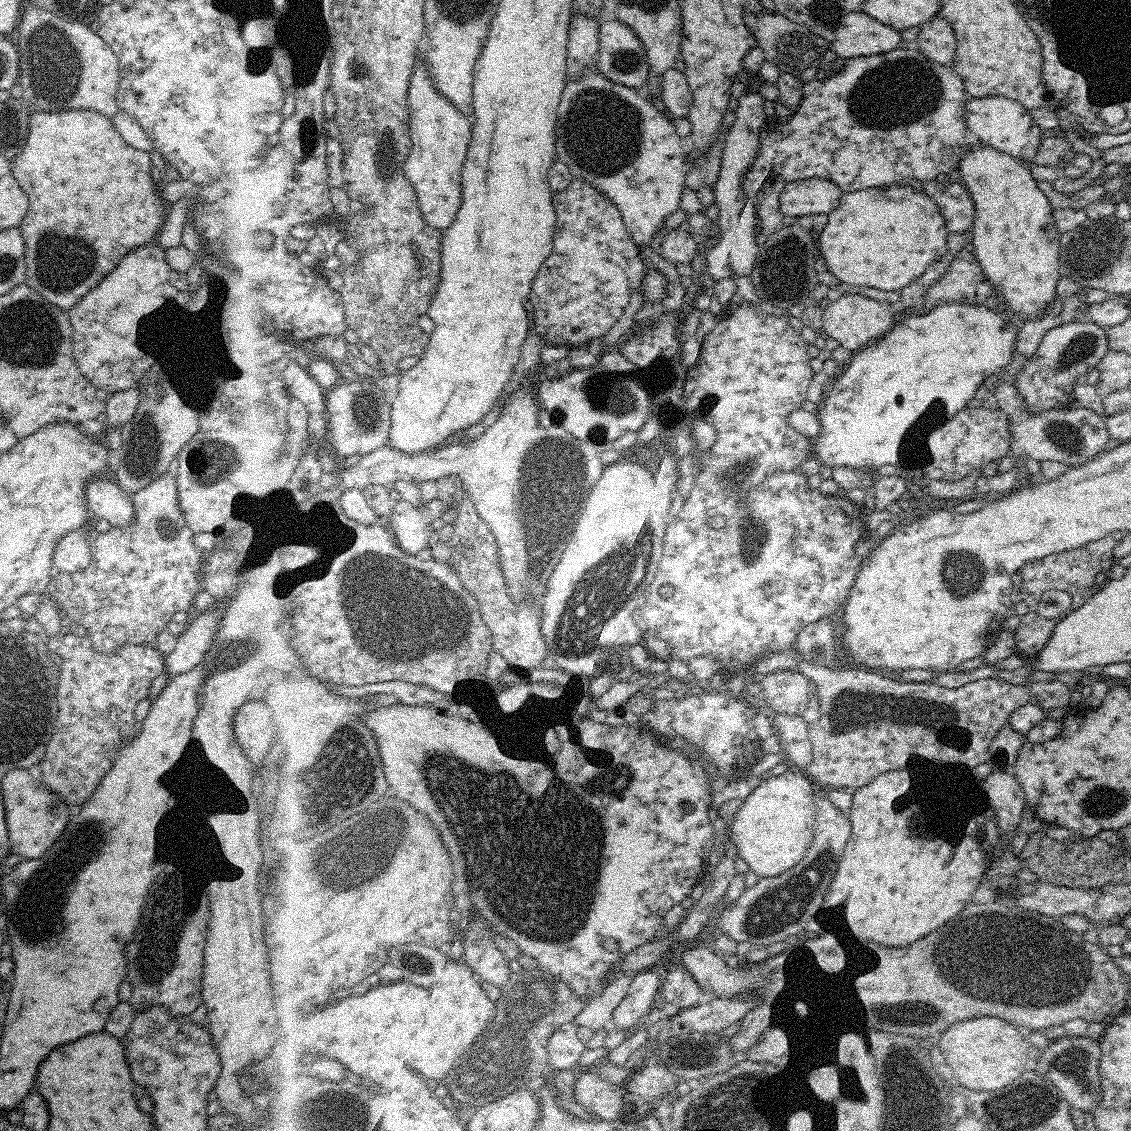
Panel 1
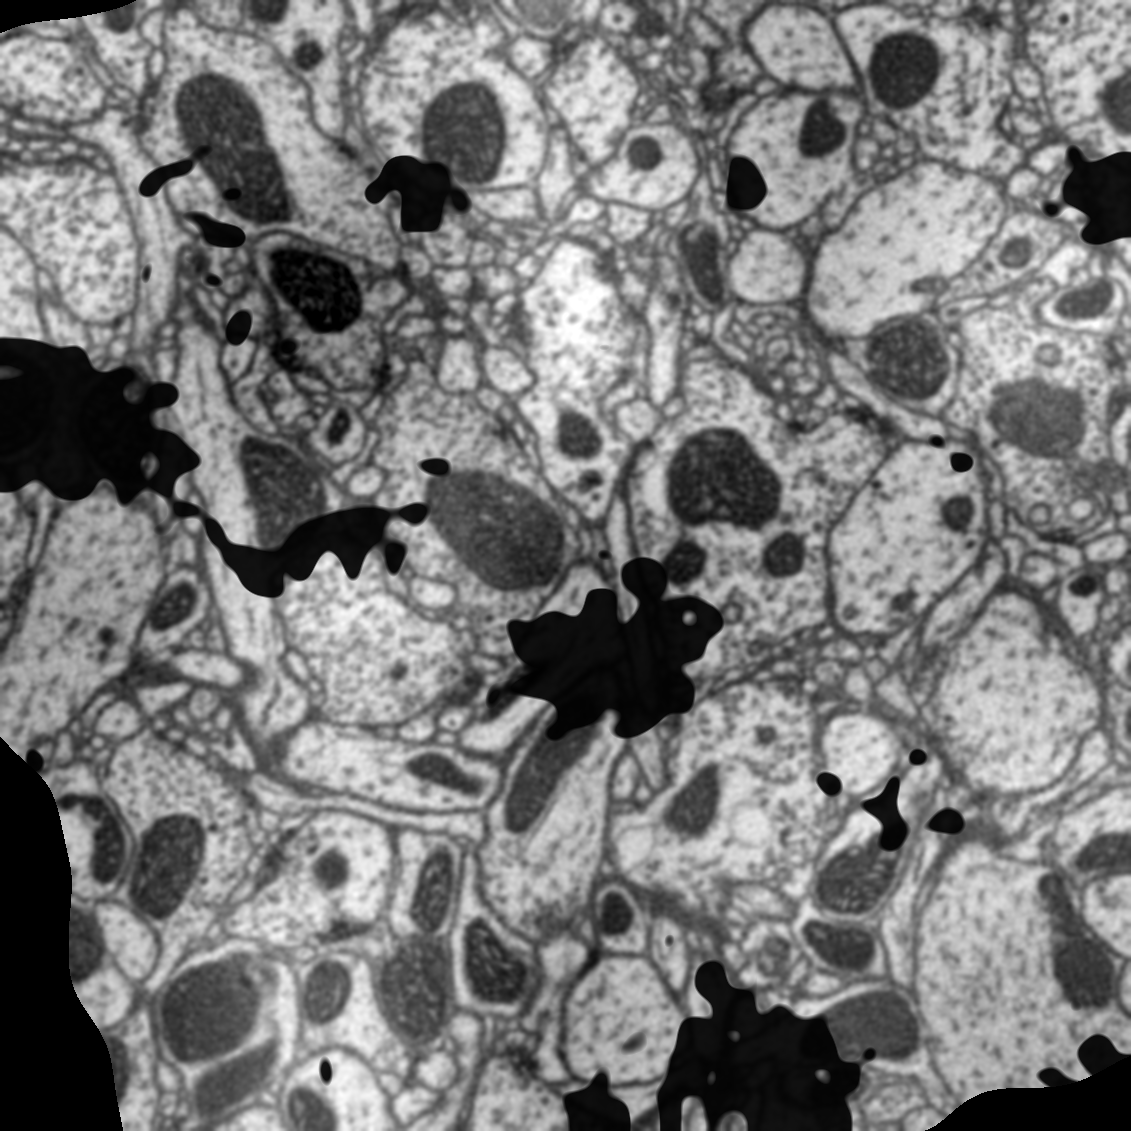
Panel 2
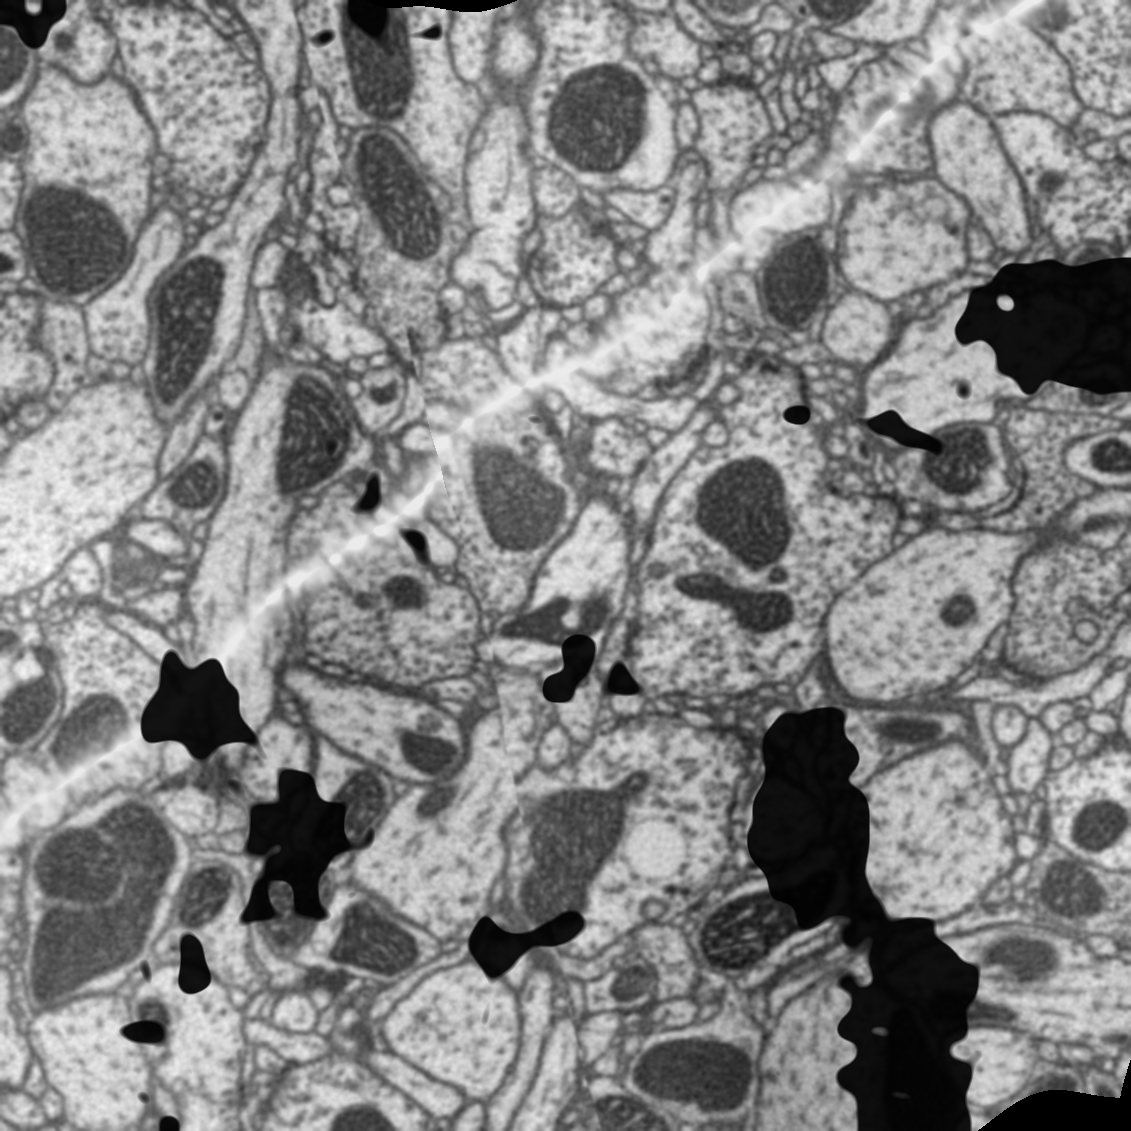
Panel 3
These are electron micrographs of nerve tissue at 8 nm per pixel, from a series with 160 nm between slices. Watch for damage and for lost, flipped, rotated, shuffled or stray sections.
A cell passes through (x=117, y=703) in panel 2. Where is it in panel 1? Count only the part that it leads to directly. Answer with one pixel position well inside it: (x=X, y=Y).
(x=72, y=554)

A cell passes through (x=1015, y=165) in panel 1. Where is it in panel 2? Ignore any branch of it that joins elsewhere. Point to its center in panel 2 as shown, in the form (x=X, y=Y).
(x=796, y=45)

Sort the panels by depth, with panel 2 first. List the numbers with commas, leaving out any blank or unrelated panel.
2, 3, 1

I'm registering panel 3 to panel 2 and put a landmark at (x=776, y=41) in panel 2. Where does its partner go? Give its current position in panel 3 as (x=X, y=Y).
(x=941, y=121)

